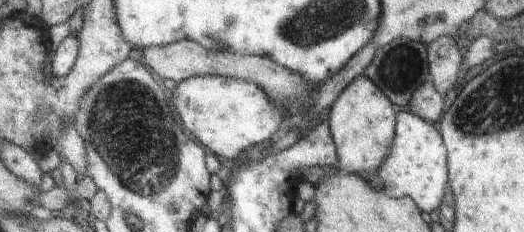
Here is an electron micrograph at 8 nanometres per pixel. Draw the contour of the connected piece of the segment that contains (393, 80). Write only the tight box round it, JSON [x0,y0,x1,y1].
[362,37,431,107]

